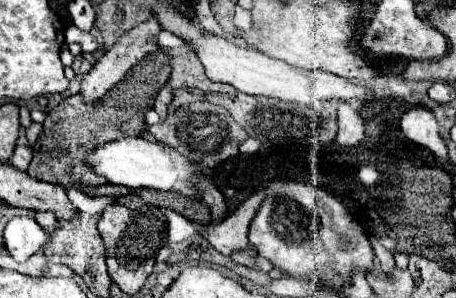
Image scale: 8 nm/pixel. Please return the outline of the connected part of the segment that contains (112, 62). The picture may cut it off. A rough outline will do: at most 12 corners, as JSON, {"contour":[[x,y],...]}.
{"contour":[[155,18],[131,28],[83,76],[79,94],[95,104],[145,54],[161,28]]}

